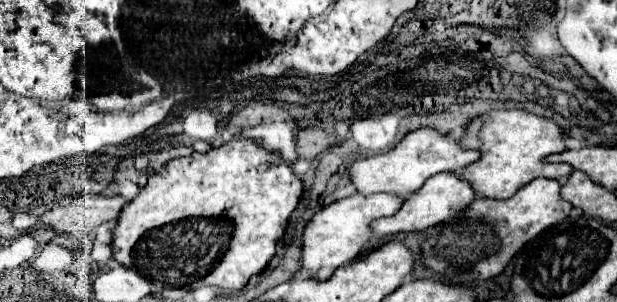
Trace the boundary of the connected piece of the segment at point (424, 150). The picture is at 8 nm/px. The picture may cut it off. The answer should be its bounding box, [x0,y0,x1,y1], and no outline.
[349,128,479,198]

